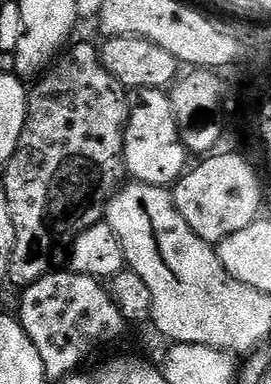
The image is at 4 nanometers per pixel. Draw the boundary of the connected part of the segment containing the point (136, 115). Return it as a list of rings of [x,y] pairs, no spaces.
[[[136,89],[129,94],[124,135],[126,173],[145,185],[173,186],[188,168],[188,151],[178,134],[166,89]]]

